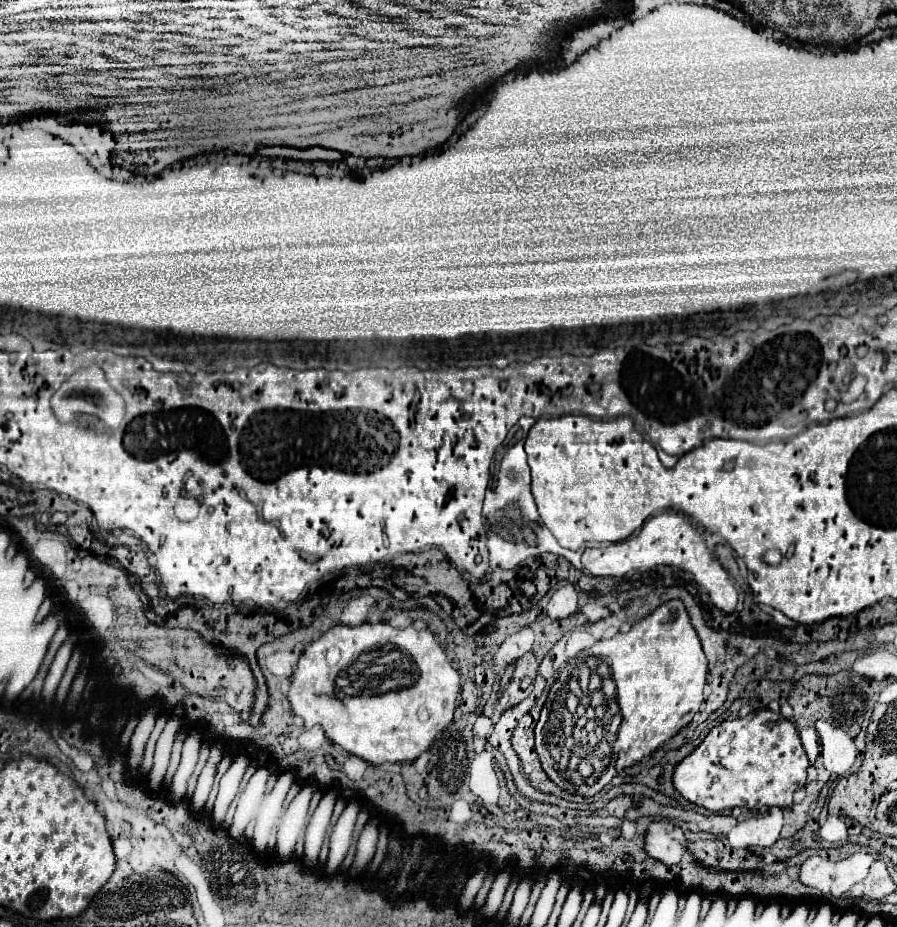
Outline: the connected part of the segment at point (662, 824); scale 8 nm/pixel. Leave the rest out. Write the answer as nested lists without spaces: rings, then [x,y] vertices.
[[[656,819],[648,827],[644,849],[648,851],[650,857],[654,857],[666,865],[680,863],[682,855],[688,851],[684,831],[678,825],[670,823],[670,821],[662,821],[662,819]]]

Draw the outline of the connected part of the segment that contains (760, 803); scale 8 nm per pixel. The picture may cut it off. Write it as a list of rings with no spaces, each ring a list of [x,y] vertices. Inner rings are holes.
[[[760,709],[748,713],[746,717],[738,717],[734,721],[724,721],[708,737],[694,749],[684,761],[680,761],[674,769],[672,783],[674,789],[688,801],[706,807],[710,811],[726,811],[734,807],[742,809],[760,809],[760,807],[790,807],[792,795],[800,787],[806,785],[806,771],[810,763],[806,751],[800,743],[798,731],[794,723],[784,719],[780,713],[772,713],[768,709]]]

